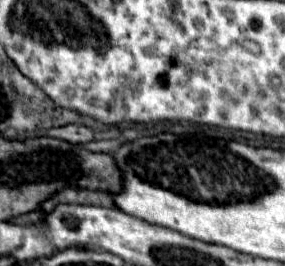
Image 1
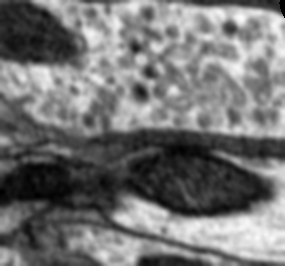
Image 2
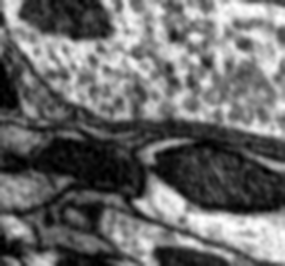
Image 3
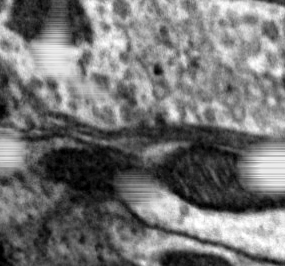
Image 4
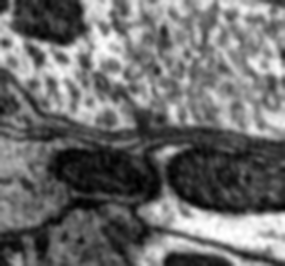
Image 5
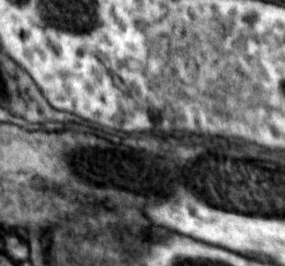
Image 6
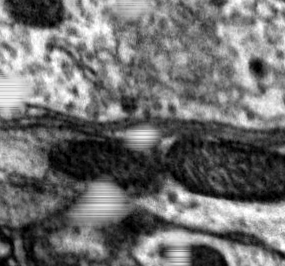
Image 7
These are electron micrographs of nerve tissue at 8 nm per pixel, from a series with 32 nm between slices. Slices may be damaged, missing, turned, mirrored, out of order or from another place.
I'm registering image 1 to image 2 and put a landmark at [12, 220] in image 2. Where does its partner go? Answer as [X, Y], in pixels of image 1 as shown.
[27, 202]

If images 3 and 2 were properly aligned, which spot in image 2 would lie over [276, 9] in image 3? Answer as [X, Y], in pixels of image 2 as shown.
[233, 10]

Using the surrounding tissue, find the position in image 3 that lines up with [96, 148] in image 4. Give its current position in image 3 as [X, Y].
[103, 142]

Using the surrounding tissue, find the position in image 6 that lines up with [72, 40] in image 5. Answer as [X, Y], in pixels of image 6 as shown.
[90, 35]

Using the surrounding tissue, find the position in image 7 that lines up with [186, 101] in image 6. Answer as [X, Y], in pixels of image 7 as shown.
[159, 88]

